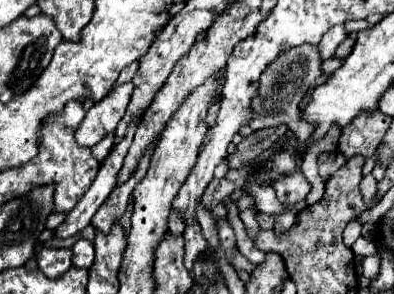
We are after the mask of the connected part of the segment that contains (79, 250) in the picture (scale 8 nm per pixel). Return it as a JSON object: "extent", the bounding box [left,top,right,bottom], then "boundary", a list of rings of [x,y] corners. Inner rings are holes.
{"extent":[73,239,95,269],"boundary":[[[79,239],[73,245],[73,265],[81,267],[81,269],[89,269],[93,265],[93,259],[95,259],[93,243],[87,239]]]}

